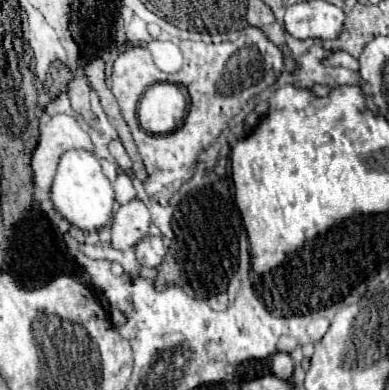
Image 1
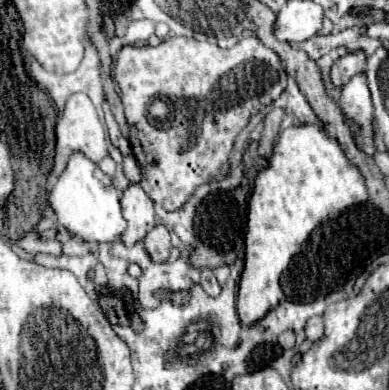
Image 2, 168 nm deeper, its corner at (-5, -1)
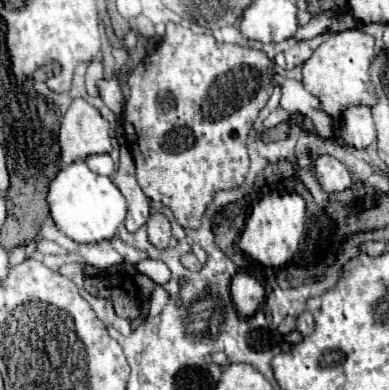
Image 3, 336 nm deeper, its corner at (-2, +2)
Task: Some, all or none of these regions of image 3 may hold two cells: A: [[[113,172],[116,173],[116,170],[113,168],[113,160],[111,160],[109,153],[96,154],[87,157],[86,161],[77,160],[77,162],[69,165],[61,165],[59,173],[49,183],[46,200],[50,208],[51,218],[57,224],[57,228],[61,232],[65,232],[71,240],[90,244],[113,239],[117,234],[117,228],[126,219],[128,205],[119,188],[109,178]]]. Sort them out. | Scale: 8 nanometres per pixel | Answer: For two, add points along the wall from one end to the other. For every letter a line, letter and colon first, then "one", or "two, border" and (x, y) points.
A: two, border (86, 160), (88, 167), (92, 171), (108, 176)

